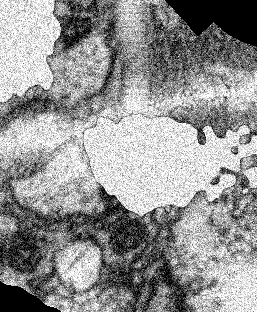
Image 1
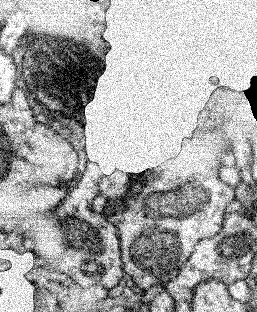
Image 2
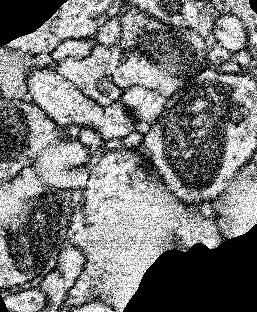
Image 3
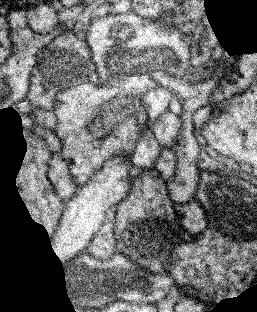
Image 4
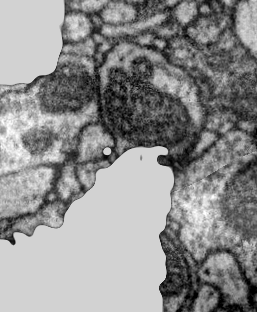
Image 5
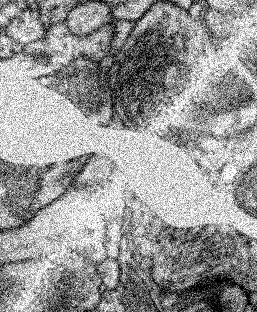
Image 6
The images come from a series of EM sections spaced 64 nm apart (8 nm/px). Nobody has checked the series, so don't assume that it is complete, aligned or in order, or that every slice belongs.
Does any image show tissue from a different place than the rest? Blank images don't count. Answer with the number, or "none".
1

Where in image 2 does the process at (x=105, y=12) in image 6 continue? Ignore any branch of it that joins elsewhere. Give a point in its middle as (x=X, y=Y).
(x=160, y=308)

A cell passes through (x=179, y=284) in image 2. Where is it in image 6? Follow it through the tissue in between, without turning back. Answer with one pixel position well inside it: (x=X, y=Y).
(x=42, y=58)

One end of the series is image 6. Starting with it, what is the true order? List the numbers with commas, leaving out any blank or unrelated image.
6, 3, 5, 4, 2

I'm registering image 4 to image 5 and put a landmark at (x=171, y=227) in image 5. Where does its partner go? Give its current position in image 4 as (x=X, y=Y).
(x=244, y=174)

